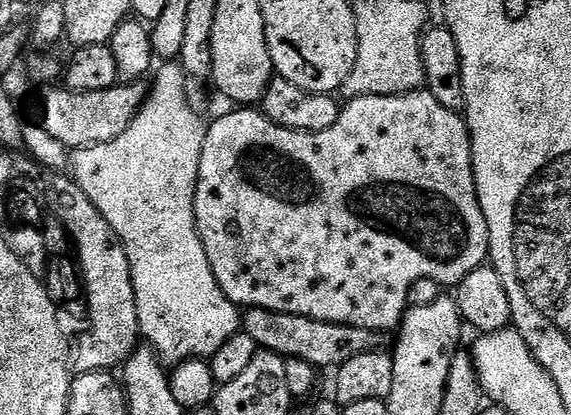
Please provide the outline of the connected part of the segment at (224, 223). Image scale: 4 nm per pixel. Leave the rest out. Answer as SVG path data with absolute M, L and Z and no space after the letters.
M425 88L411 90L409 94L363 94L361 98L349 99L339 109L336 124L332 124L332 128L324 128L315 134L308 134L305 130L289 130L283 126L275 126L274 123L267 120L265 114L254 108L234 108L231 114L220 115L214 123L211 121L207 125L206 139L202 141L198 183L196 184L196 196L194 197L194 219L196 220L198 235L204 244L204 252L208 256L208 264L212 264L212 272L216 276L218 287L222 289L224 296L228 296L228 300L234 302L235 306L239 308L264 308L272 312L304 316L321 322L335 322L341 326L359 326L365 330L377 330L379 332L387 332L386 330L394 332L402 325L402 316L408 309L408 292L412 288L412 284L416 284L416 280L431 278L438 282L439 287L457 287L458 282L464 280L464 276L468 276L468 272L472 272L487 261L490 252L488 224L484 220L484 212L480 208L480 200L474 183L474 161L472 160L472 148L470 147L470 129L466 127L466 119L459 111L444 108L444 104L440 104L440 100L436 100L436 96L432 96L429 90Z

